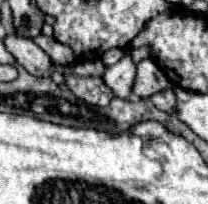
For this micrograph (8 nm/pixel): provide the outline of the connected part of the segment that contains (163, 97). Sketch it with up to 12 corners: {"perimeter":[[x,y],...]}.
{"perimeter":[[173,90],[153,94],[153,104],[175,114],[177,98]]}

